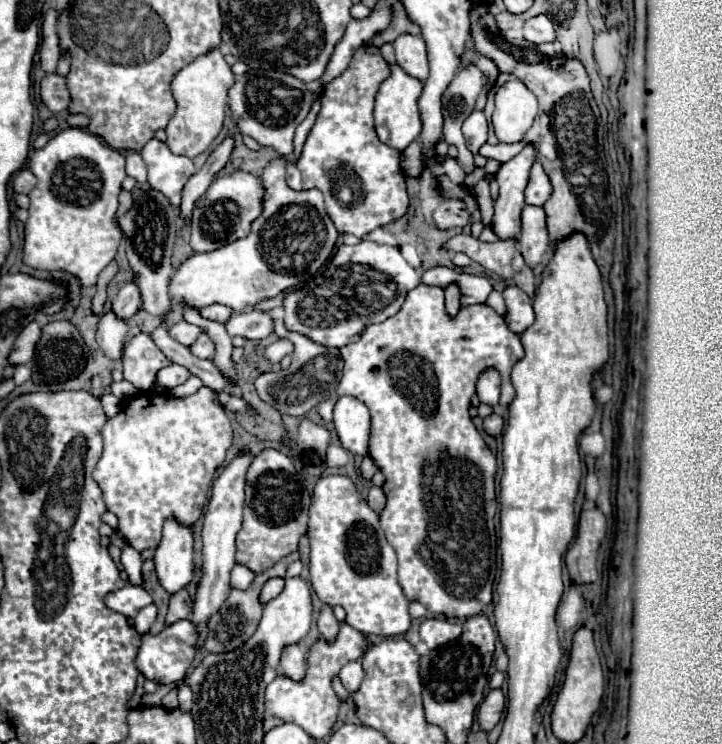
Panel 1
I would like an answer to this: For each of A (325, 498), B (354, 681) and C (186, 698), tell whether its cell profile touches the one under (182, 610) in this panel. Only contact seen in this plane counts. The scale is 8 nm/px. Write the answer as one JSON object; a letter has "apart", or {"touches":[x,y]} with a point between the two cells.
{"A":"apart","B":"apart","C":"apart"}

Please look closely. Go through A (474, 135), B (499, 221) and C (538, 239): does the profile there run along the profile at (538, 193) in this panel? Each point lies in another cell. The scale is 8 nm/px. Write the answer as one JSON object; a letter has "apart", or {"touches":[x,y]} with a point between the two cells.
{"A":"apart","B":{"touches":[527,182]},"C":{"touches":[534,205]}}

